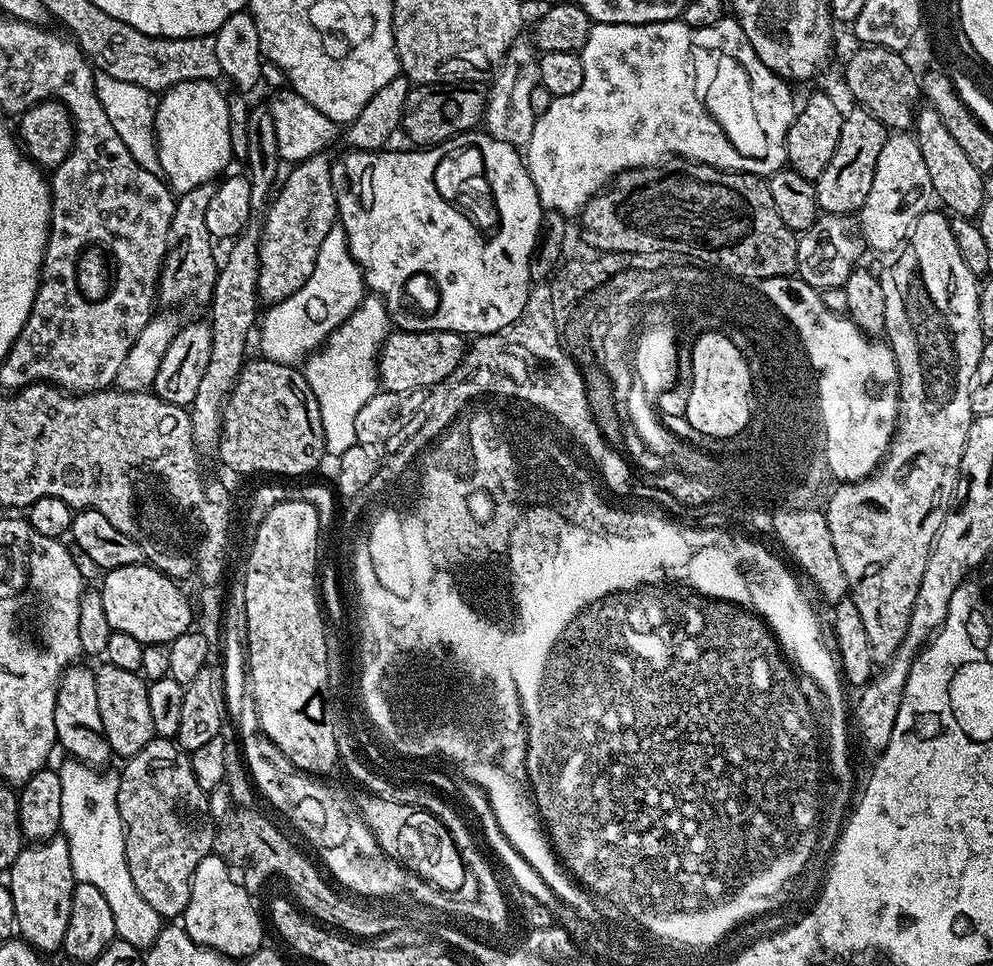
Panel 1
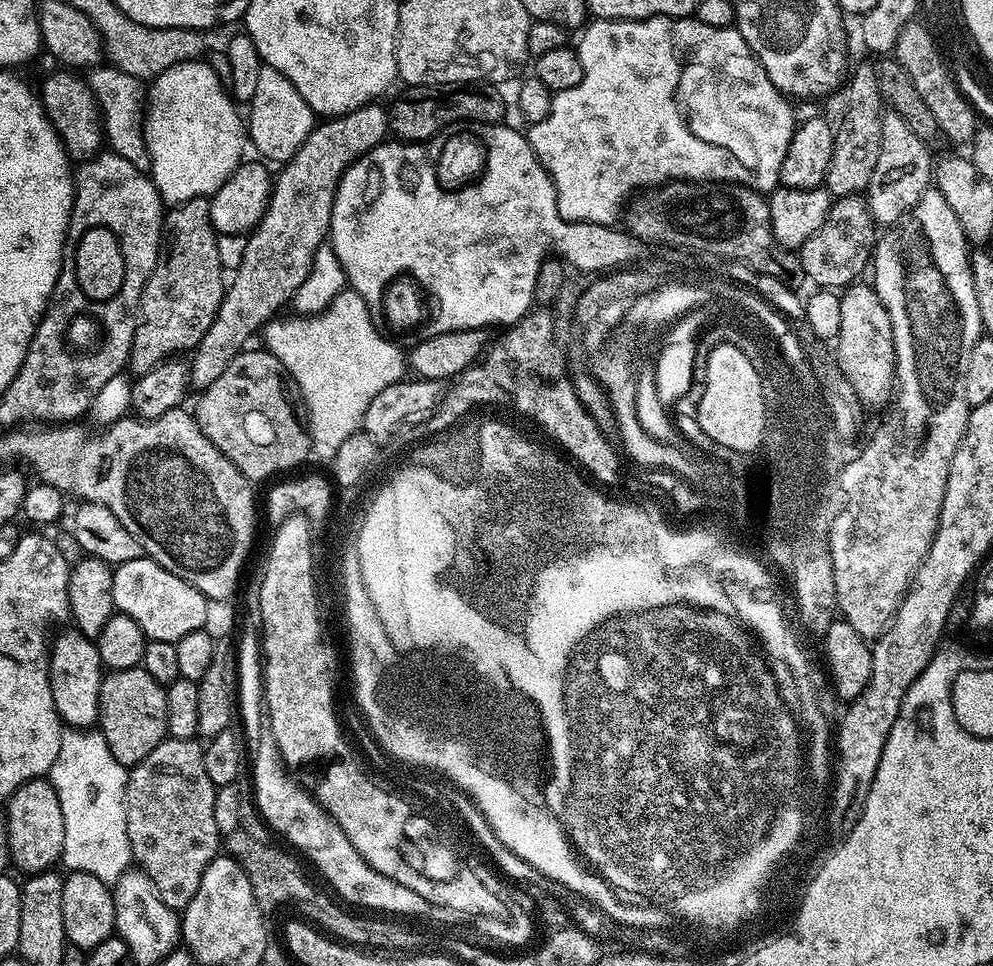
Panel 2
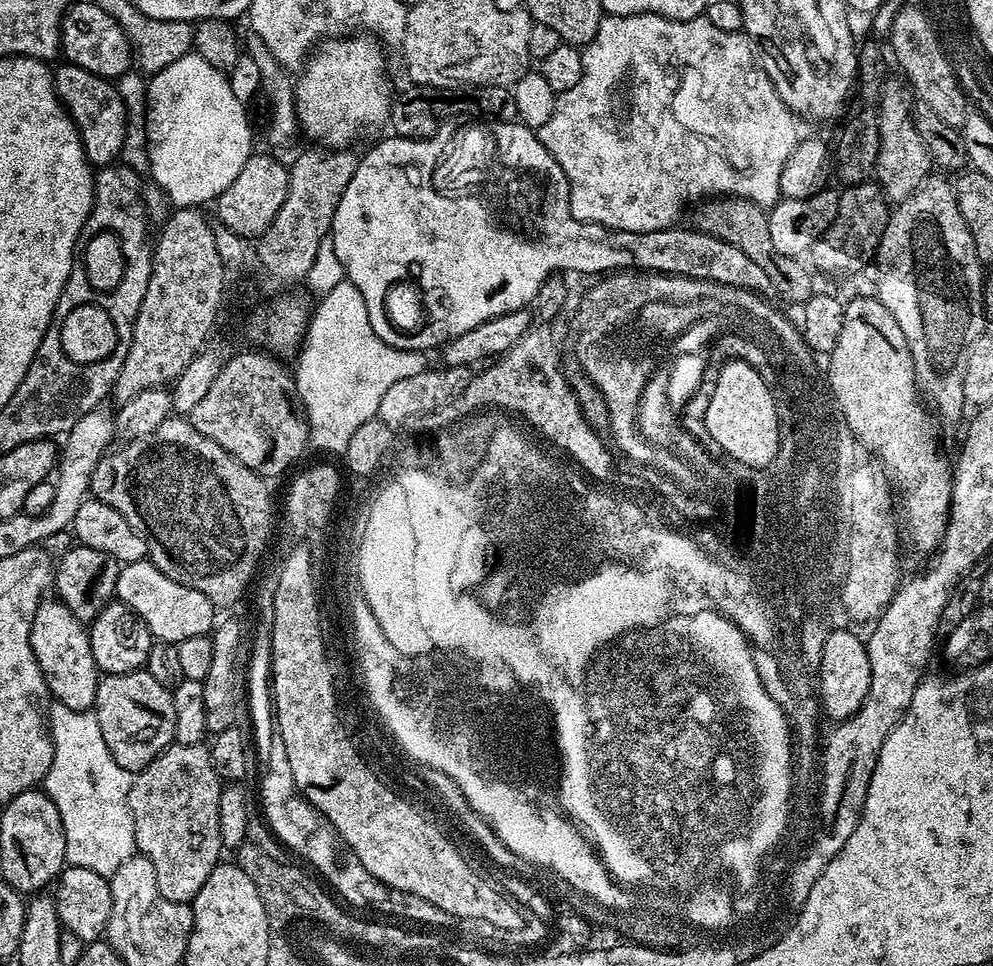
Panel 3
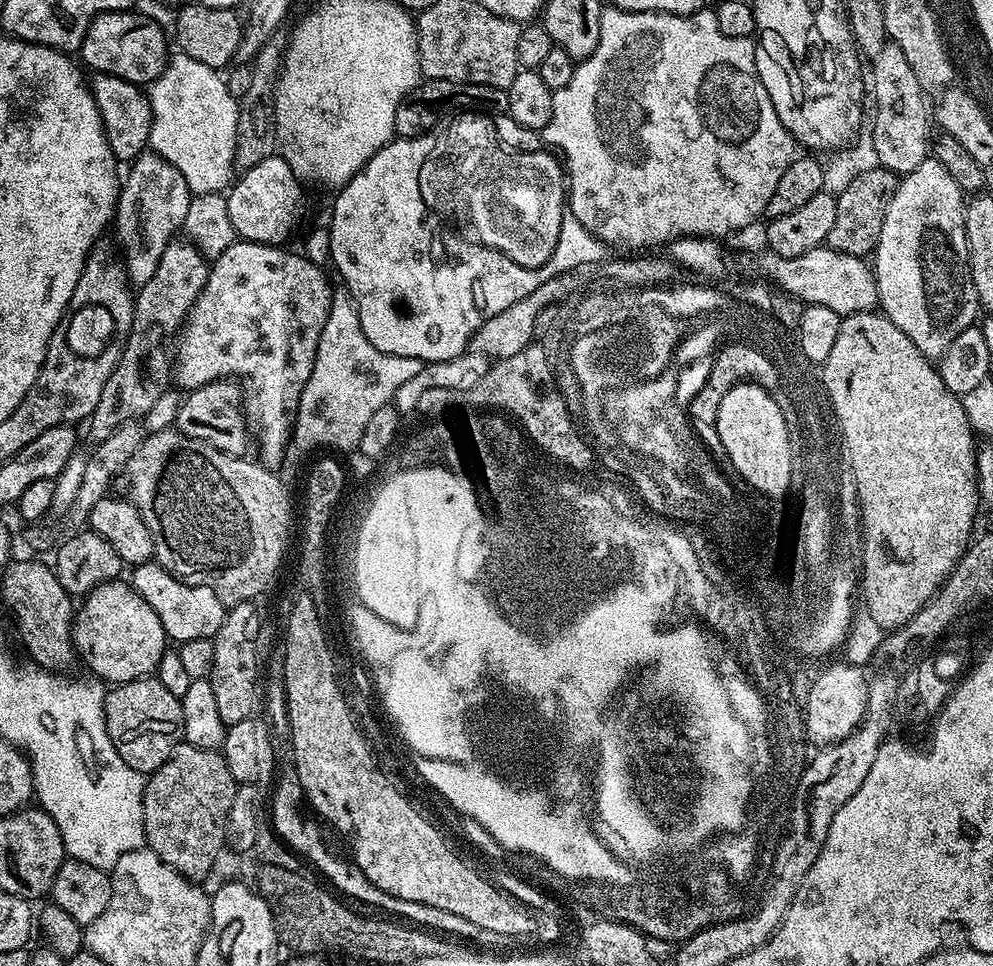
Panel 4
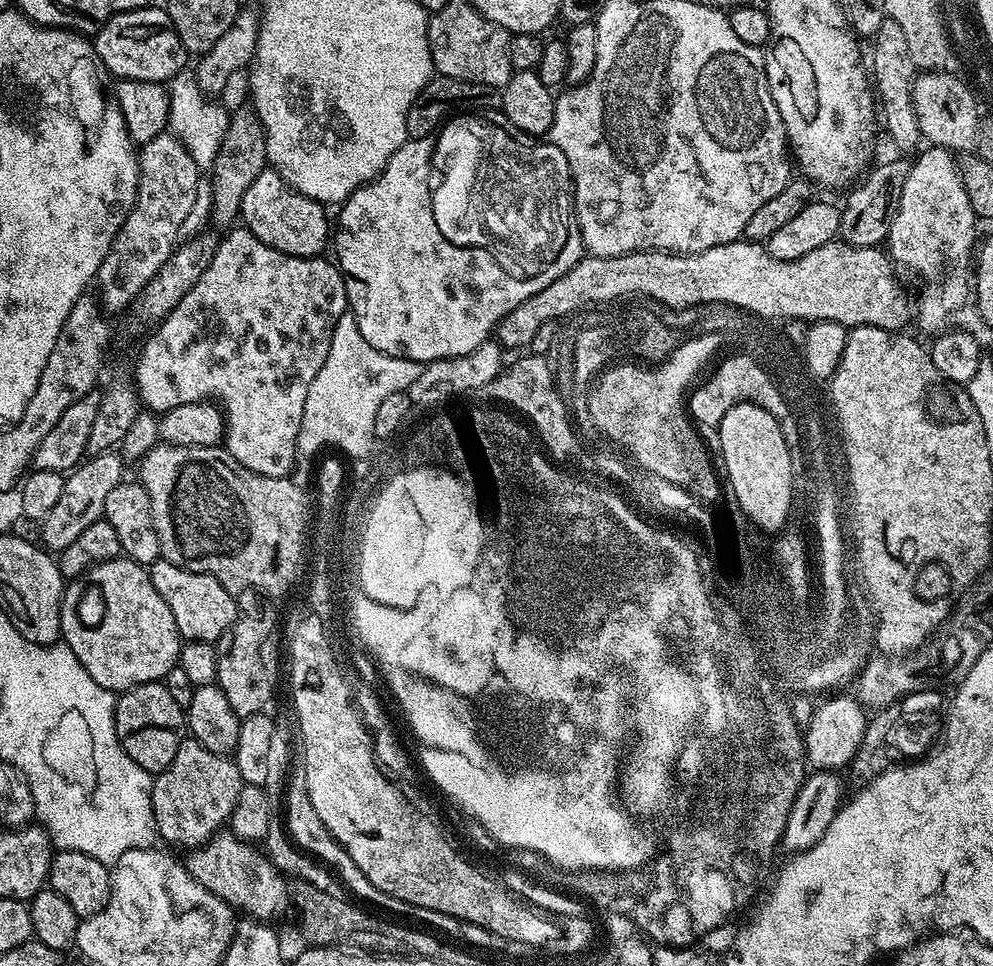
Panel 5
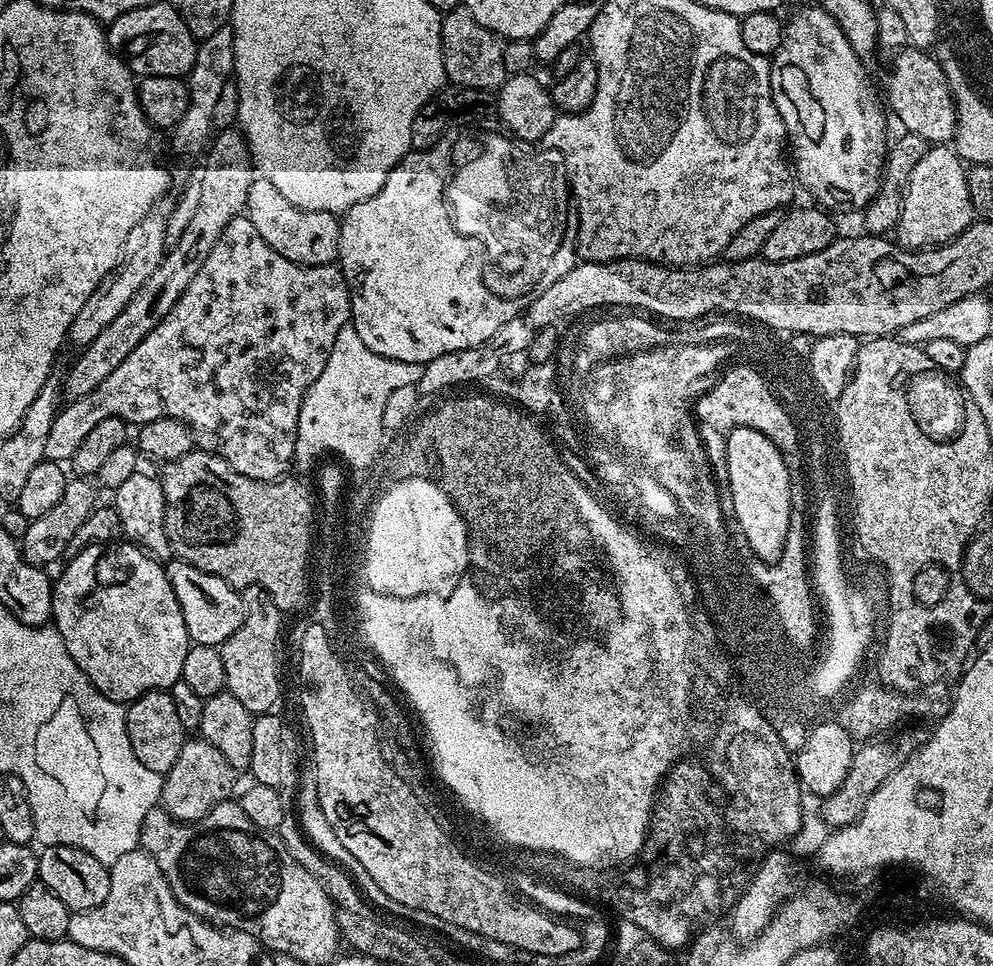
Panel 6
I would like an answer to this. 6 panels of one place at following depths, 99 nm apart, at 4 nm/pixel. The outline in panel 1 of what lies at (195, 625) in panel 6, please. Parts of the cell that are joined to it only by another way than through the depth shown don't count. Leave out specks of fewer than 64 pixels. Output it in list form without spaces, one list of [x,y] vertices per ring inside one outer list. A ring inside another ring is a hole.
[[[147,562],[107,569],[98,584],[106,622],[113,632],[130,634],[140,644],[171,644],[178,634],[189,631],[194,624],[194,604],[179,588],[177,581]]]

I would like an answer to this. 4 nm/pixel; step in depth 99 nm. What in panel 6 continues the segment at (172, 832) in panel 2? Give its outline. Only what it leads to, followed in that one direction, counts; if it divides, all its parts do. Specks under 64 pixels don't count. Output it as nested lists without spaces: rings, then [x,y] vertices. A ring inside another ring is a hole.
[[[202,738],[185,739],[174,766],[170,766],[170,770],[163,773],[162,807],[176,820],[200,820],[210,814],[214,806],[225,803],[231,797],[228,795],[232,791],[237,791],[236,776],[237,769],[232,768],[230,762],[226,762],[225,756],[218,751],[218,746],[210,746],[210,742]]]

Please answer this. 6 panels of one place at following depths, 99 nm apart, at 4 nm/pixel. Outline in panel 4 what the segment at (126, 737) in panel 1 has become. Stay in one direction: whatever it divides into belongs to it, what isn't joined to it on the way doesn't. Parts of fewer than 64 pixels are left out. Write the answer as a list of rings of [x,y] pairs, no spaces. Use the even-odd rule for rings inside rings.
[[[155,678],[131,680],[125,684],[109,687],[104,697],[104,717],[106,734],[110,734],[110,742],[114,750],[118,750],[122,762],[145,774],[151,774],[160,769],[172,757],[172,751],[182,742],[184,723],[180,697],[170,694],[170,690],[166,690],[166,686],[162,686],[162,682]]]

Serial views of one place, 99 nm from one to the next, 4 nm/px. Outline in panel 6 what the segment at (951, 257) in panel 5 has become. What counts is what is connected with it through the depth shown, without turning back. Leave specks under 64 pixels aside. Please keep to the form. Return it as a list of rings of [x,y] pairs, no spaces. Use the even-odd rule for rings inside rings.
[[[948,144],[929,146],[910,173],[910,182],[906,182],[902,218],[894,229],[895,239],[909,250],[923,250],[948,243],[973,222],[968,173],[961,153]]]

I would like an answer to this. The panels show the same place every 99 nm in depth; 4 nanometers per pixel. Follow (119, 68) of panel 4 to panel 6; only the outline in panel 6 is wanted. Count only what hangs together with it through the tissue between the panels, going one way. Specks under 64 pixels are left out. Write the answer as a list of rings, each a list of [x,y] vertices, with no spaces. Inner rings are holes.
[[[153,2],[138,10],[130,10],[107,25],[108,48],[124,61],[129,72],[137,77],[178,76],[187,77],[194,66],[196,37],[186,30],[186,22],[167,2]]]

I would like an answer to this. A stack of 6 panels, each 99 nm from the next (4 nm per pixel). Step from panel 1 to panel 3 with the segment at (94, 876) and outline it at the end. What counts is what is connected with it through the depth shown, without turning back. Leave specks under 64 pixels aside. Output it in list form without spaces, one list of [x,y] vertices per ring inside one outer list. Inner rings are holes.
[[[53,703],[50,711],[47,713],[48,731],[52,733],[52,745],[54,746],[54,758],[52,765],[48,771],[42,788],[47,792],[50,799],[54,802],[54,806],[58,806],[58,814],[62,814],[62,826],[66,834],[66,861],[71,866],[82,866],[86,870],[94,870],[98,874],[111,877],[114,870],[118,870],[118,866],[122,866],[122,862],[126,862],[131,856],[137,855],[136,839],[134,838],[134,822],[132,815],[128,809],[128,795],[130,794],[130,786],[132,785],[133,773],[127,772],[122,766],[118,766],[118,762],[114,762],[114,758],[110,754],[110,750],[106,746],[106,742],[102,742],[102,730],[98,730],[98,718],[95,711],[76,712],[73,708],[67,708],[65,704]]]

